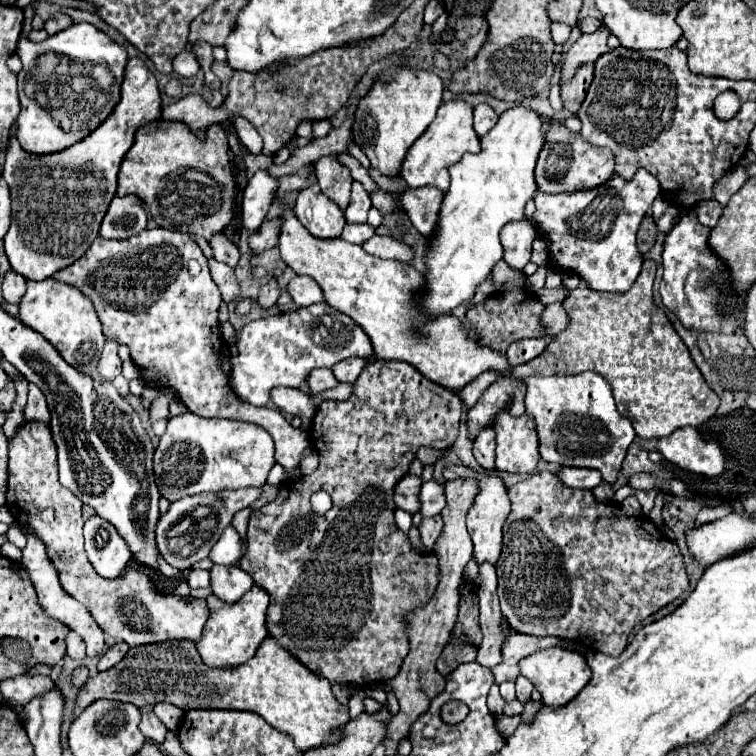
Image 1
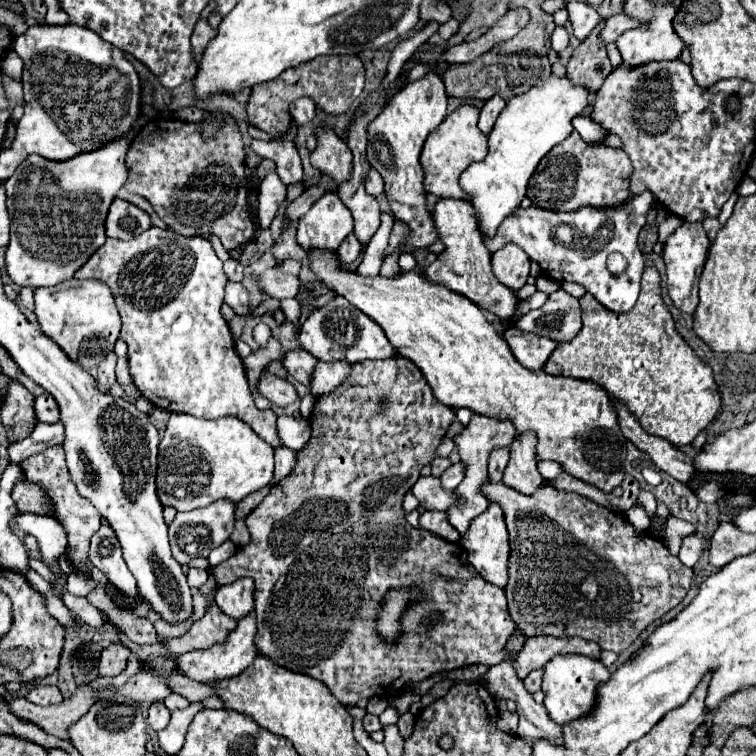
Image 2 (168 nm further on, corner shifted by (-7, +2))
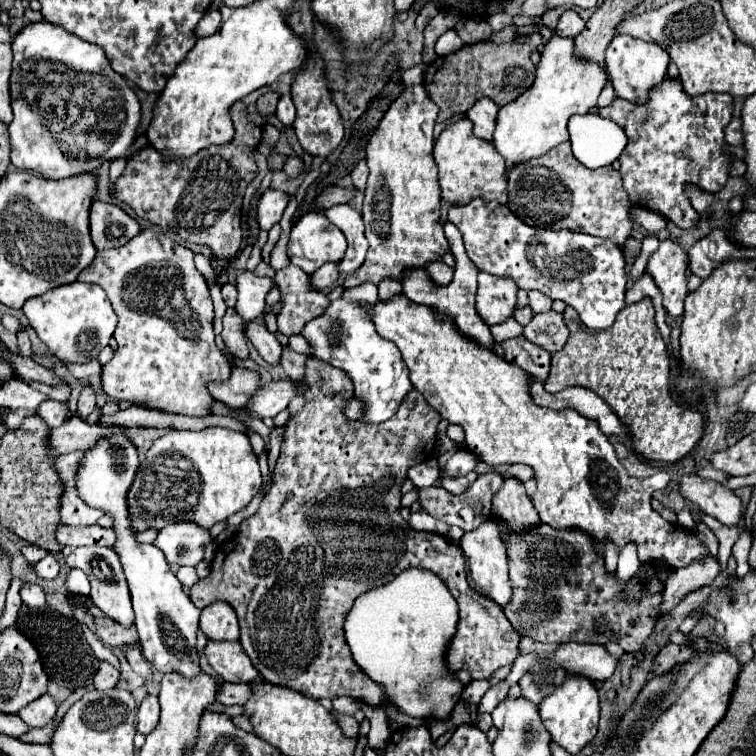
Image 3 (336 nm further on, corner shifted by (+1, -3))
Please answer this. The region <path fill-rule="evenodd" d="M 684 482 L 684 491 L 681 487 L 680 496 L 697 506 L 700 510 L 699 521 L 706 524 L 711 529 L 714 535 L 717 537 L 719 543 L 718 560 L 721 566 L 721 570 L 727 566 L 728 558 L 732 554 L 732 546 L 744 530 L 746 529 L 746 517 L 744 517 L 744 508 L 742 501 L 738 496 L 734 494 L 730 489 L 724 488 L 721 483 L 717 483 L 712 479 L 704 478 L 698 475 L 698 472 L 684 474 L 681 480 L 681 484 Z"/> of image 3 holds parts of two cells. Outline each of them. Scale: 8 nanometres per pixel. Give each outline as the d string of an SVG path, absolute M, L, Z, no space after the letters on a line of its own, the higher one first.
M693 472L689 475L684 474L681 480L681 484L683 482L684 491L681 487L679 494L684 498L684 500L686 500L686 502L690 502L691 504L697 506L697 508L700 510L700 513L716 517L716 519L721 521L721 523L724 523L724 525L737 525L741 513L744 512L744 508L742 506L742 501L734 494L733 491L724 488L721 483L717 483L712 479L707 479L698 475L698 472Z
M742 512L740 515L739 522L737 525L729 526L724 525L721 521L718 521L716 517L712 517L712 515L700 513L699 521L706 524L709 529L711 529L714 535L717 537L719 543L719 551L718 551L718 560L721 566L721 570L725 569L727 566L728 558L732 554L732 546L744 530L746 529L746 517L744 517L745 513Z

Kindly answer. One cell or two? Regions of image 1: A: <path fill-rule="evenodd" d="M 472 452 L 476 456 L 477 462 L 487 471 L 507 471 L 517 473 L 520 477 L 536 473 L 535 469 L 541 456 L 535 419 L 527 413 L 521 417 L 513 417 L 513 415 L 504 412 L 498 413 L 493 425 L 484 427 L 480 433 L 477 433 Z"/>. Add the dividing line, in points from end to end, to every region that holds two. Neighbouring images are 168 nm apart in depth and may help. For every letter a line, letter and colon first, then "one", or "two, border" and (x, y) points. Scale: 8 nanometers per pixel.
A: two, border (491, 425), (495, 434), (494, 467), (496, 469)

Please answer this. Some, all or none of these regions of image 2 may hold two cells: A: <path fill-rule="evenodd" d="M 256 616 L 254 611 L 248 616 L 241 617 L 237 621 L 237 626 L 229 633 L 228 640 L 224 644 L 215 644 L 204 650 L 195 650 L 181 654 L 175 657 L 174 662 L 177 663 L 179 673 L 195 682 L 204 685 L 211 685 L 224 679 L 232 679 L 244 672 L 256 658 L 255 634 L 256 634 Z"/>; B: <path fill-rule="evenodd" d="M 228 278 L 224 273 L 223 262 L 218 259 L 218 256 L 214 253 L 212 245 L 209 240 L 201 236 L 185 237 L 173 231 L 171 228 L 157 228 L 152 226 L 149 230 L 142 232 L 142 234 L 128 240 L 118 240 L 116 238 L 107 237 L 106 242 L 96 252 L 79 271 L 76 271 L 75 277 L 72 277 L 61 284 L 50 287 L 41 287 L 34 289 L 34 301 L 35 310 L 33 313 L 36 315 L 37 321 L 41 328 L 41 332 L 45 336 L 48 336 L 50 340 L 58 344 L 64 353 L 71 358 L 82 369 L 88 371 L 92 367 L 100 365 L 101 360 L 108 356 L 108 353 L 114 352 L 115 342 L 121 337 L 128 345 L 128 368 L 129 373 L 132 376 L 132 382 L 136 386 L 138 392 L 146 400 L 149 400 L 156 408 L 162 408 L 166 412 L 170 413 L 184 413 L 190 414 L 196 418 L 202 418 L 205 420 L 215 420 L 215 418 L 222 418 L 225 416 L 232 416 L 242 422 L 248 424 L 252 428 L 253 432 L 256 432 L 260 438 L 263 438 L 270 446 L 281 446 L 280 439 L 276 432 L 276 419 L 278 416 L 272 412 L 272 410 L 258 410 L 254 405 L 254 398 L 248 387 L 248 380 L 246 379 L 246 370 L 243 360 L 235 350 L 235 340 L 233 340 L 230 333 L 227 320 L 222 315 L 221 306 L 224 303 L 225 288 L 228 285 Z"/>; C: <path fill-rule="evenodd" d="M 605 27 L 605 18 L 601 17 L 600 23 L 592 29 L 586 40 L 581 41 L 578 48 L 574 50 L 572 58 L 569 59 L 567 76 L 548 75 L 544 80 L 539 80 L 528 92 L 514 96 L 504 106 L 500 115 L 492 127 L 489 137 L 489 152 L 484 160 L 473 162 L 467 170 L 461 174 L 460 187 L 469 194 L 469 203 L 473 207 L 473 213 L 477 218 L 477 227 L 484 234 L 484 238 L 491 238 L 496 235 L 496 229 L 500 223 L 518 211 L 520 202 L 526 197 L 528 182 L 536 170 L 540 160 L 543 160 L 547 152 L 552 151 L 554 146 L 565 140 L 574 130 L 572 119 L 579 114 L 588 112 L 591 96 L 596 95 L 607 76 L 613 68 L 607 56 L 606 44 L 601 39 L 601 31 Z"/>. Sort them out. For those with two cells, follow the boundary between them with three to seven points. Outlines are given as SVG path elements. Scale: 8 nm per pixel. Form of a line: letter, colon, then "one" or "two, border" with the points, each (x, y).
A: one
B: two, border (74, 277), (97, 278), (109, 288), (120, 319), (119, 336)
C: two, border (566, 77), (575, 83), (583, 83), (588, 89), (590, 96)

